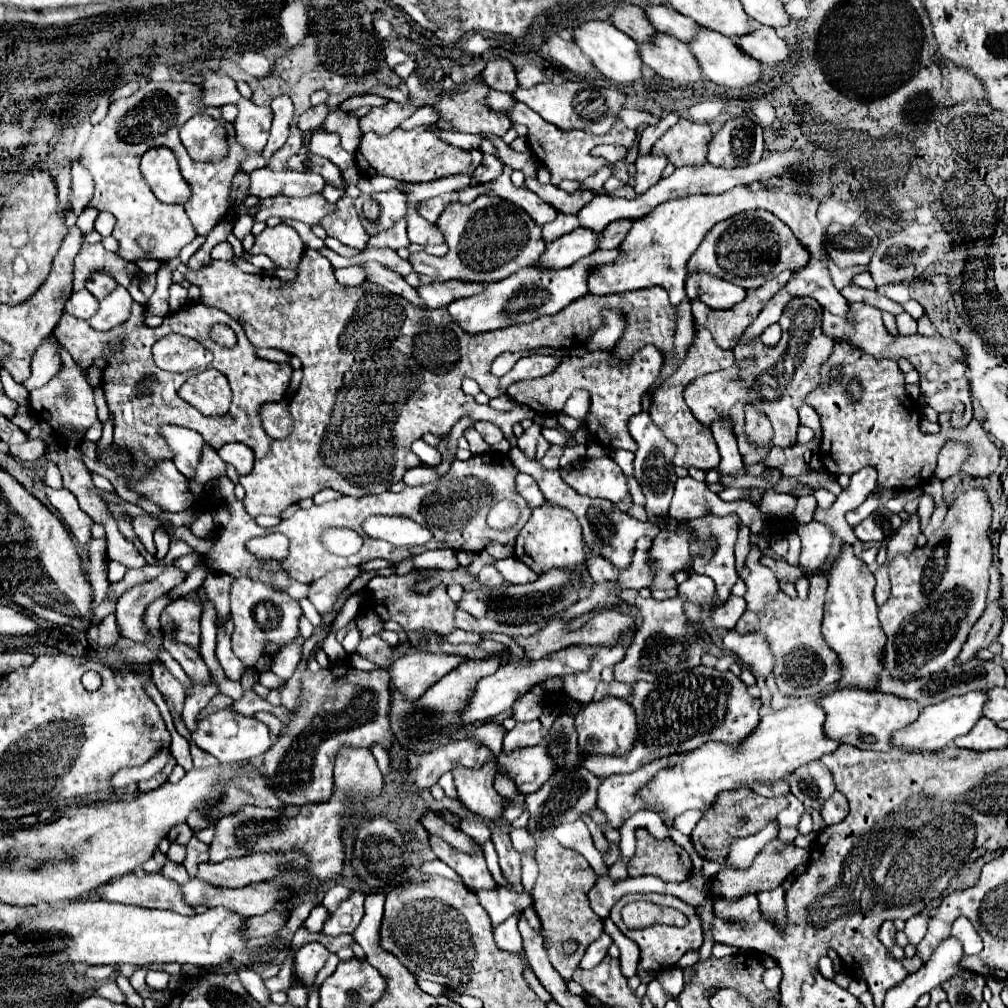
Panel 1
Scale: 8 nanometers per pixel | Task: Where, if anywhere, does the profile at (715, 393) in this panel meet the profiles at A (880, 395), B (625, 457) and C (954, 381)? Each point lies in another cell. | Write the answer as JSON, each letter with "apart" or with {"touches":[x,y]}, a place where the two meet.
{"A":{"touches":[818,372]},"B":"apart","C":{"touches":[822,327]}}

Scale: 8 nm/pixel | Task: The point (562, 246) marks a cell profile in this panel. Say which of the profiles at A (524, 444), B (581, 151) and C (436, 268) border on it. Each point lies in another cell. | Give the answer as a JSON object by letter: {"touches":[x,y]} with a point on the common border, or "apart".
{"A":"apart","B":"apart","C":{"touches":[542,255]}}

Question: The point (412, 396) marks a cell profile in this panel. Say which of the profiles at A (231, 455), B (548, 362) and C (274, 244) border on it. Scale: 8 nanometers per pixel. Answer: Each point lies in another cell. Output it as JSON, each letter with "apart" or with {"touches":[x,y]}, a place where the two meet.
{"A":{"touches":[250,471]},"B":{"touches":[497,387]},"C":{"touches":[301,258]}}

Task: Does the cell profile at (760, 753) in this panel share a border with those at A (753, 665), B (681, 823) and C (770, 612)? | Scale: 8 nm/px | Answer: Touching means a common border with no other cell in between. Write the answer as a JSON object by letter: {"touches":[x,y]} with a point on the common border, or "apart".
{"A":"apart","B":{"touches":[687,810]},"C":{"touches":[807,698]}}

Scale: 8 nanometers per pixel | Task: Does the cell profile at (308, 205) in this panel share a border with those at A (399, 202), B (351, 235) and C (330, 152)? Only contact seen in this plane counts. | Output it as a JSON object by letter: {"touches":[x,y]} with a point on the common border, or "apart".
{"A":"apart","B":{"touches":[327,214]},"C":"apart"}

